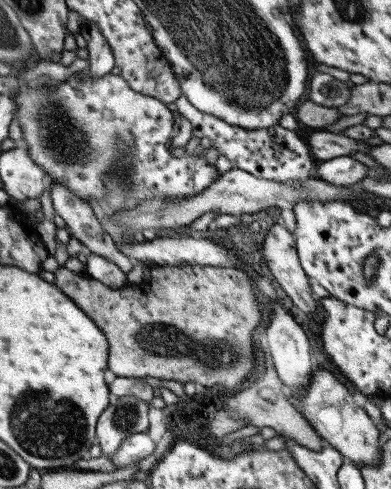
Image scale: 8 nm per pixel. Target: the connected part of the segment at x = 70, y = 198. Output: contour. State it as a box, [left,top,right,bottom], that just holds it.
[49,177,135,275]

